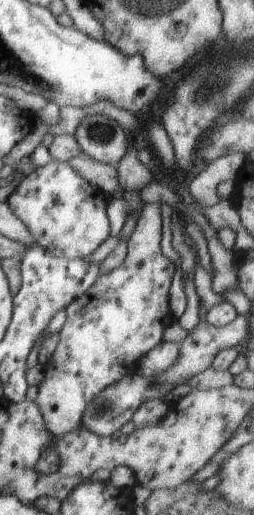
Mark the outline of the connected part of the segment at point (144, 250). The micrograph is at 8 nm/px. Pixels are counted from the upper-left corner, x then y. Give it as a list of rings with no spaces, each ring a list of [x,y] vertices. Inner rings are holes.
[[[144,206],[144,216],[137,221],[150,222],[150,218],[160,226],[160,238],[148,238],[148,230],[136,230],[128,240],[124,262],[118,268],[97,276],[95,283],[66,307],[66,321],[59,332],[56,349],[45,366],[46,377],[39,384],[35,399],[48,432],[56,438],[78,428],[90,400],[126,373],[136,373],[140,358],[162,341],[166,328],[162,319],[171,314],[169,290],[176,265],[162,254],[162,216],[146,216]]]

